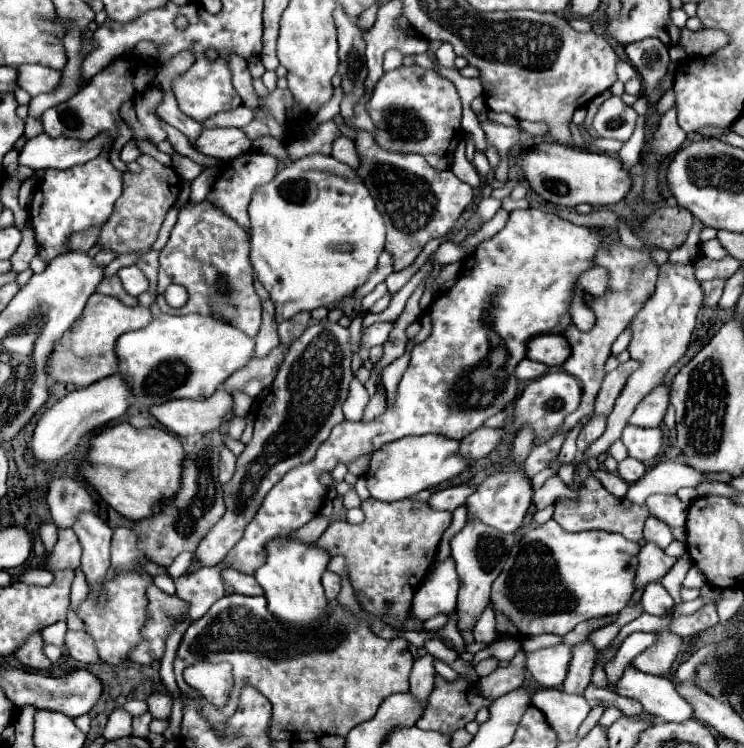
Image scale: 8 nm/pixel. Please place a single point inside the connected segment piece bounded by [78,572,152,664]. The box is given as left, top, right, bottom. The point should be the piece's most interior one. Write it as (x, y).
(115, 628)

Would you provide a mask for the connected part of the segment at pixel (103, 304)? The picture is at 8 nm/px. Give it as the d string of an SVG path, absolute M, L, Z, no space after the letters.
M92 294L82 316L74 322L72 330L56 342L56 350L52 350L52 358L48 358L48 376L54 382L74 384L78 388L90 386L106 376L112 376L120 370L120 360L116 354L116 340L124 332L140 330L150 322L150 310L144 306L128 308L120 300L112 296Z

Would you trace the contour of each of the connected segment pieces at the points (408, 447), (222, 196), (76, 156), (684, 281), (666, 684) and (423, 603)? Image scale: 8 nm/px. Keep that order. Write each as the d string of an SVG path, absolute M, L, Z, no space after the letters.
M426 434L426 436L406 436L396 442L390 442L376 450L370 458L370 468L368 468L368 490L370 496L382 502L396 502L404 500L420 490L426 488L436 488L442 482L452 482L458 478L472 460L460 458L460 442L436 436L436 434Z
M244 152L242 156L238 156L236 160L232 160L224 172L222 178L216 180L216 184L212 186L210 194L208 194L208 200L218 206L220 210L224 210L230 218L234 218L242 228L248 230L250 226L250 220L248 220L248 204L250 204L250 198L252 198L252 192L256 186L260 184L266 184L272 180L272 176L276 174L276 168L278 168L278 160L272 156L272 154L266 154L266 152Z
M40 134L26 142L26 146L20 150L18 164L30 166L34 170L66 170L76 164L84 164L92 158L96 158L104 148L104 136L94 138L90 142L82 142L76 138L50 138L48 134Z
M672 262L662 264L654 294L648 298L648 302L642 306L642 310L636 314L636 318L630 324L632 326L632 340L628 344L628 352L634 360L640 362L640 368L628 378L624 390L620 392L620 396L614 404L614 410L608 416L604 434L596 442L592 442L592 446L588 446L588 450L582 452L574 460L576 468L586 464L586 460L598 458L602 452L606 452L610 448L610 444L620 438L622 428L628 424L628 418L632 416L636 404L652 388L662 384L662 380L664 380L666 372L670 370L670 366L674 366L678 362L678 358L688 348L688 342L690 342L694 322L696 322L696 314L698 314L700 306L702 306L702 288L700 288L700 282L694 278L692 264L672 264Z
M632 664L624 668L614 690L620 696L638 700L644 706L644 712L658 720L684 722L692 718L692 706L674 690L674 684L668 678L640 672Z
M446 558L416 590L412 600L412 620L426 622L438 614L454 612L458 590L460 584L456 574L456 564L452 558Z

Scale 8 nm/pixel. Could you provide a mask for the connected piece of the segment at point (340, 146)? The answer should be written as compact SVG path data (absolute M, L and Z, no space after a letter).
M346 136L336 138L336 142L332 146L332 156L336 160L352 166L352 168L356 168L360 164L360 156L356 156L356 144L350 138L346 138Z

